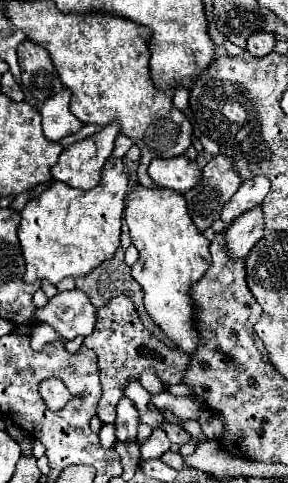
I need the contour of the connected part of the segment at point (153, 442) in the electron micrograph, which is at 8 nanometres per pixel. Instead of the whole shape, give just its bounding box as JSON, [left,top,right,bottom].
[140,430,170,460]

